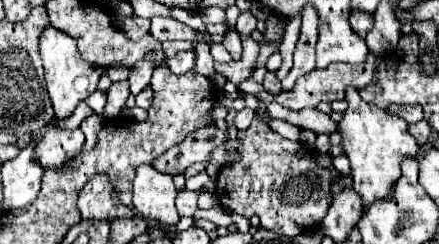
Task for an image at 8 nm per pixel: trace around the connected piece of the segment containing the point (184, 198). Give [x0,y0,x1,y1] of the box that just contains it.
[177,187,207,217]

